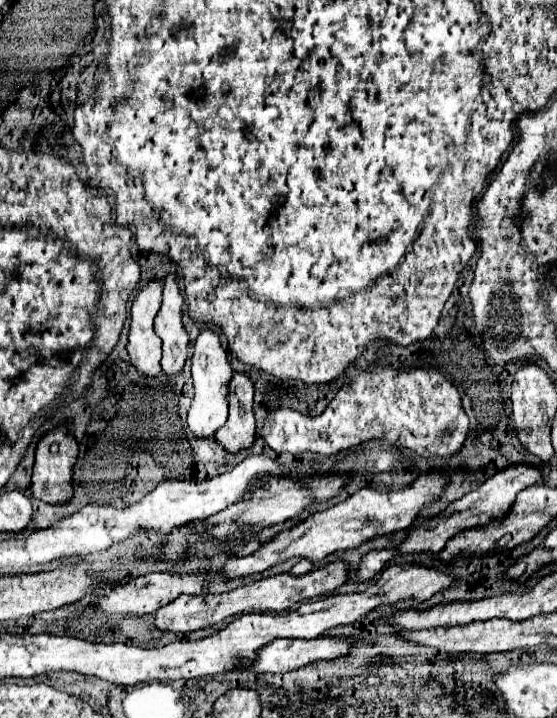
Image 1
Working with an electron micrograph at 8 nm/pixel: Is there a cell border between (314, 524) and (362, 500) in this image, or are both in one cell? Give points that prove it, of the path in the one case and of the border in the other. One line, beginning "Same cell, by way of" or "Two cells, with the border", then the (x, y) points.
Same cell, by way of (343, 519)

